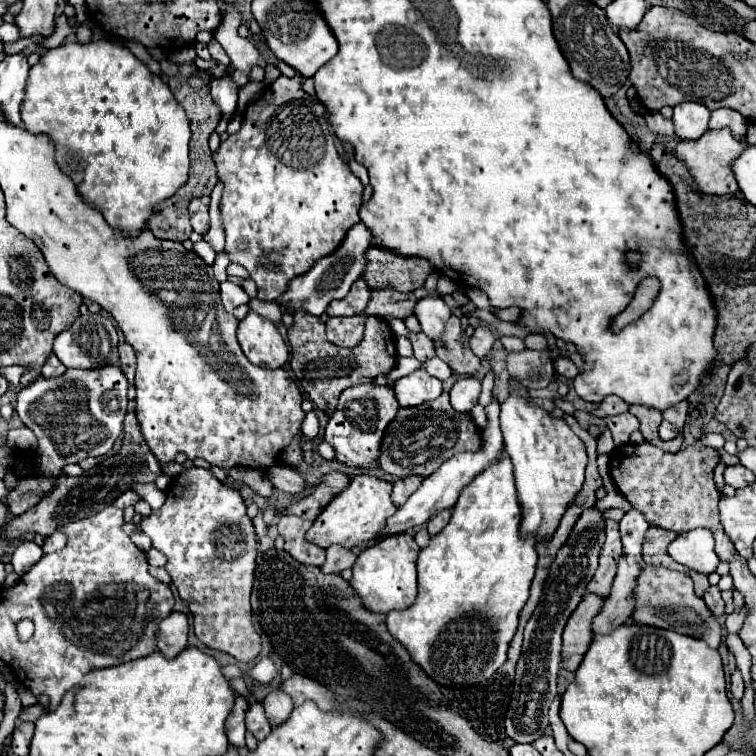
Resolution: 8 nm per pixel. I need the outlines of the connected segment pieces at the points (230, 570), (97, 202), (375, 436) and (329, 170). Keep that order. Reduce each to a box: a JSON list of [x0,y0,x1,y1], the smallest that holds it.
[[142,466,260,662],[20,40,190,234],[324,382,400,468],[212,76,364,302]]

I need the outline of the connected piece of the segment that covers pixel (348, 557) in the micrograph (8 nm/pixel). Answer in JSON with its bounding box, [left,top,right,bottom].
[322,546,356,574]

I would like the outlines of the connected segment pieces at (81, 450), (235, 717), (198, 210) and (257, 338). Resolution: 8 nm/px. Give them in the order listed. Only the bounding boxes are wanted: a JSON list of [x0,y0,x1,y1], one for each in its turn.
[[16,366,128,478],[226,696,248,748],[190,196,210,234],[238,312,288,368]]

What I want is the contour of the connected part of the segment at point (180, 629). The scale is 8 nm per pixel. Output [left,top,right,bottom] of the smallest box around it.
[156,612,188,658]

